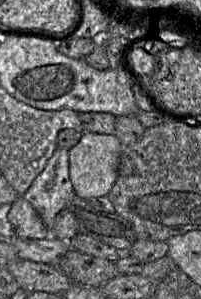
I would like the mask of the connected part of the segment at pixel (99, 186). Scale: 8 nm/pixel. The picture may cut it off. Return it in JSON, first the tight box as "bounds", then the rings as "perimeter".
{"bounds":[69,132,123,199],"perimeter":[[[83,132],[79,142],[69,150],[69,175],[75,194],[84,199],[108,196],[118,178],[123,145],[115,134]]]}

